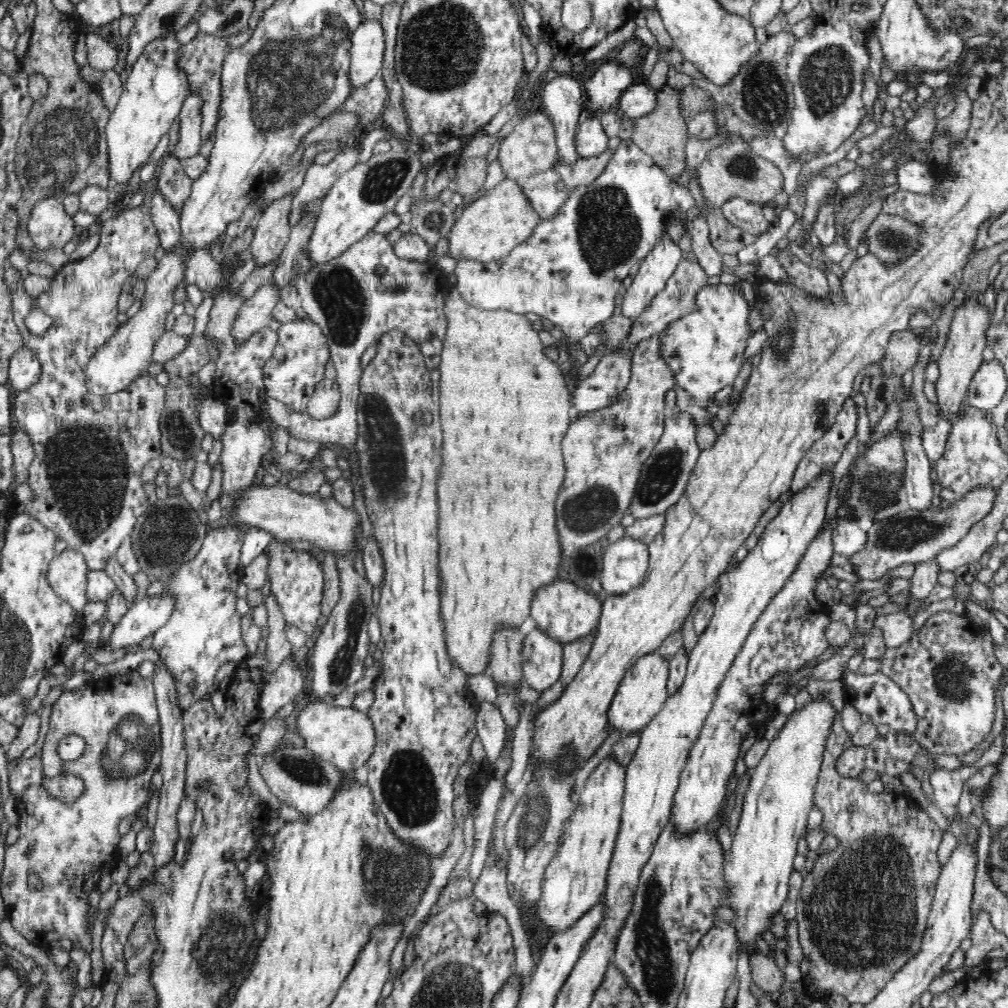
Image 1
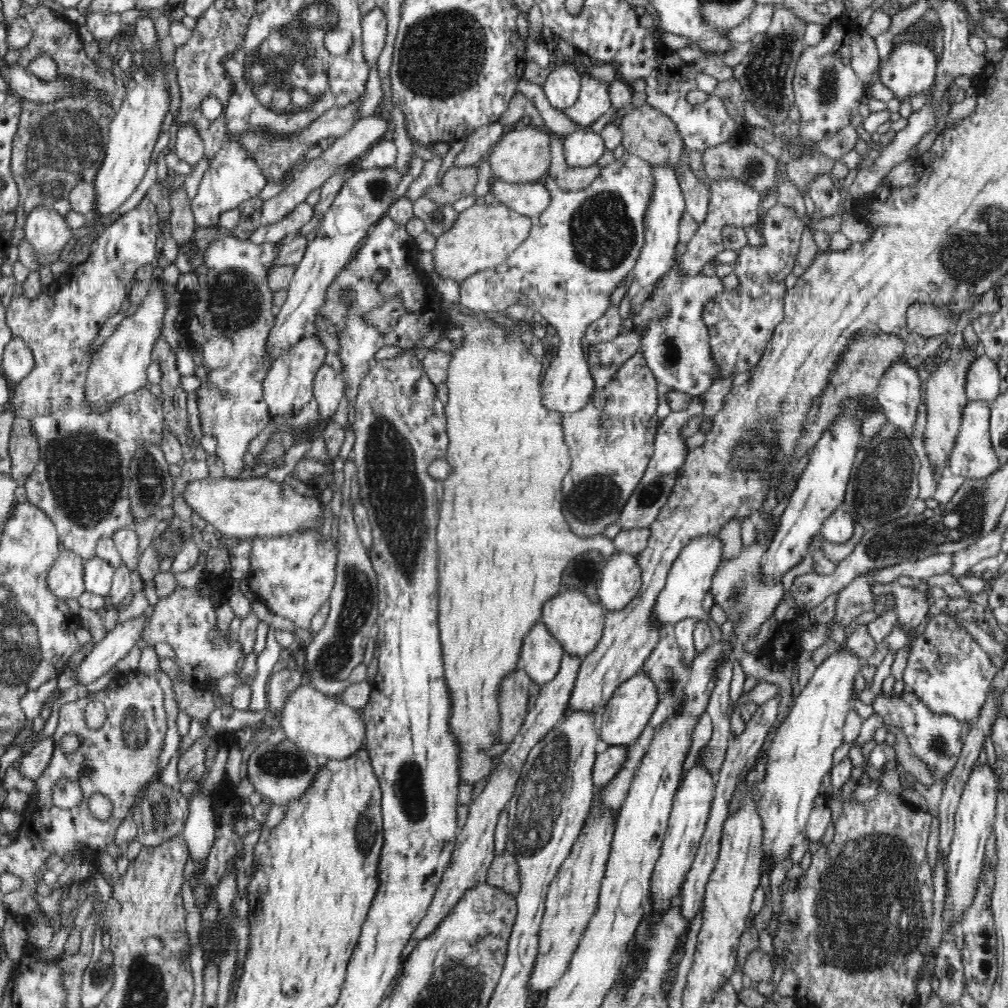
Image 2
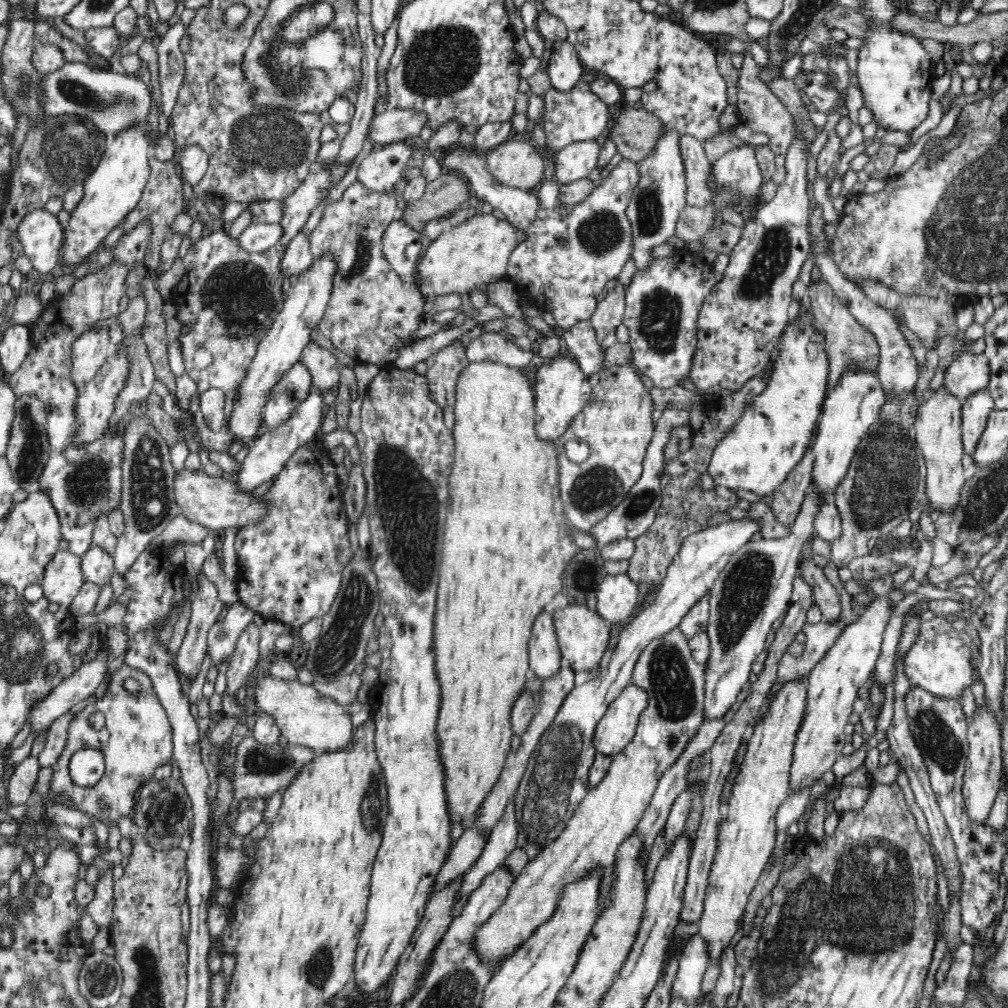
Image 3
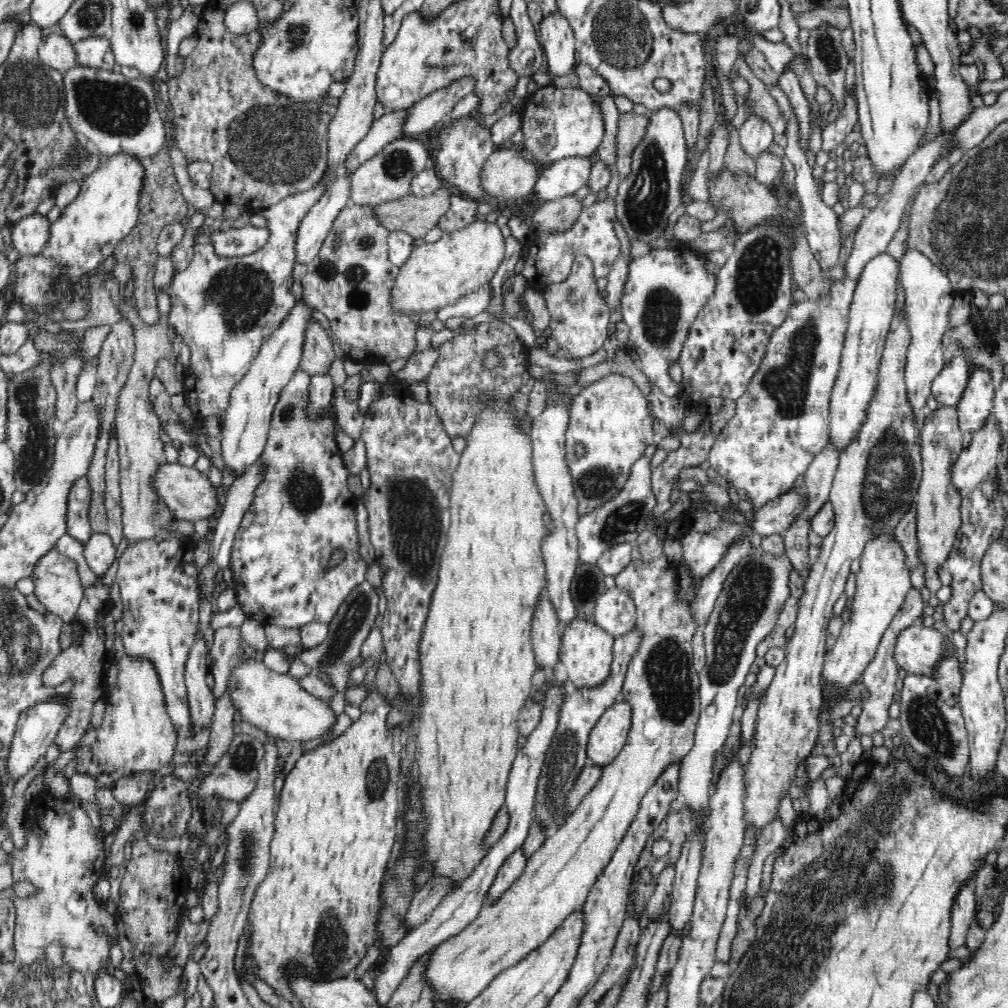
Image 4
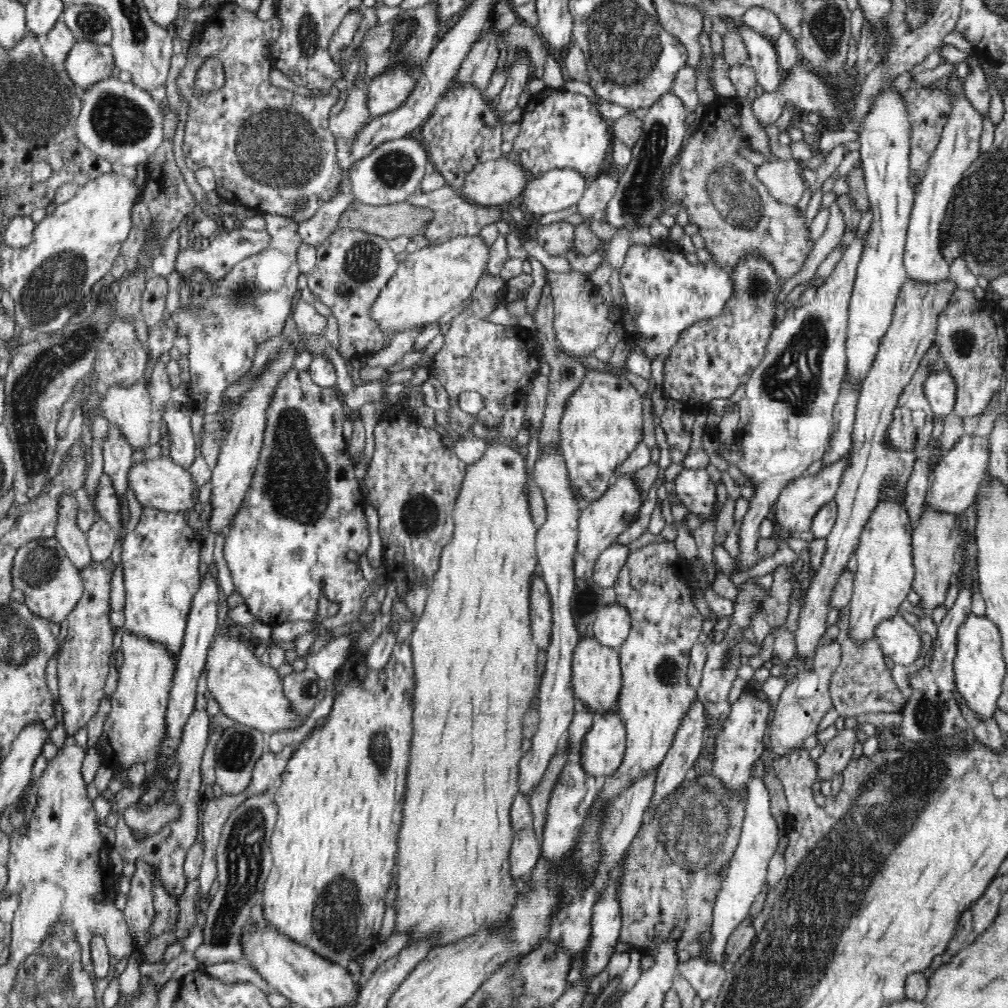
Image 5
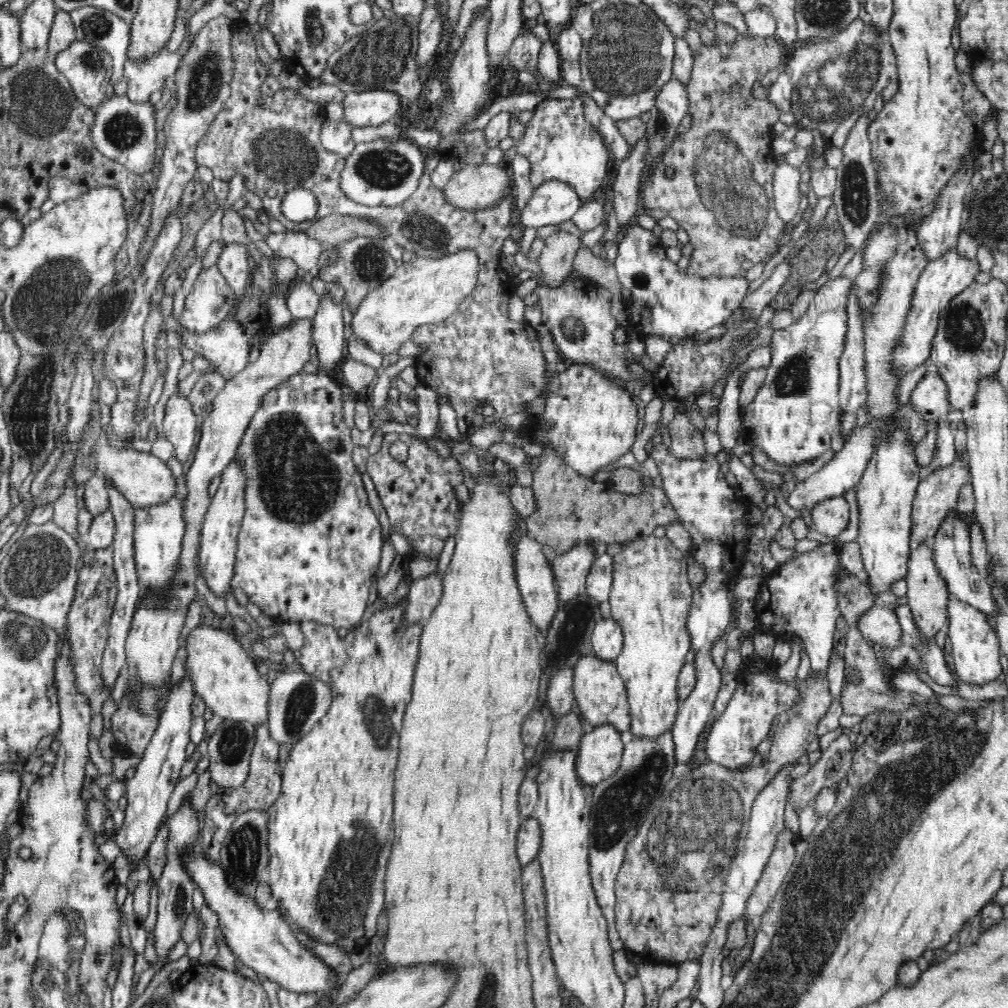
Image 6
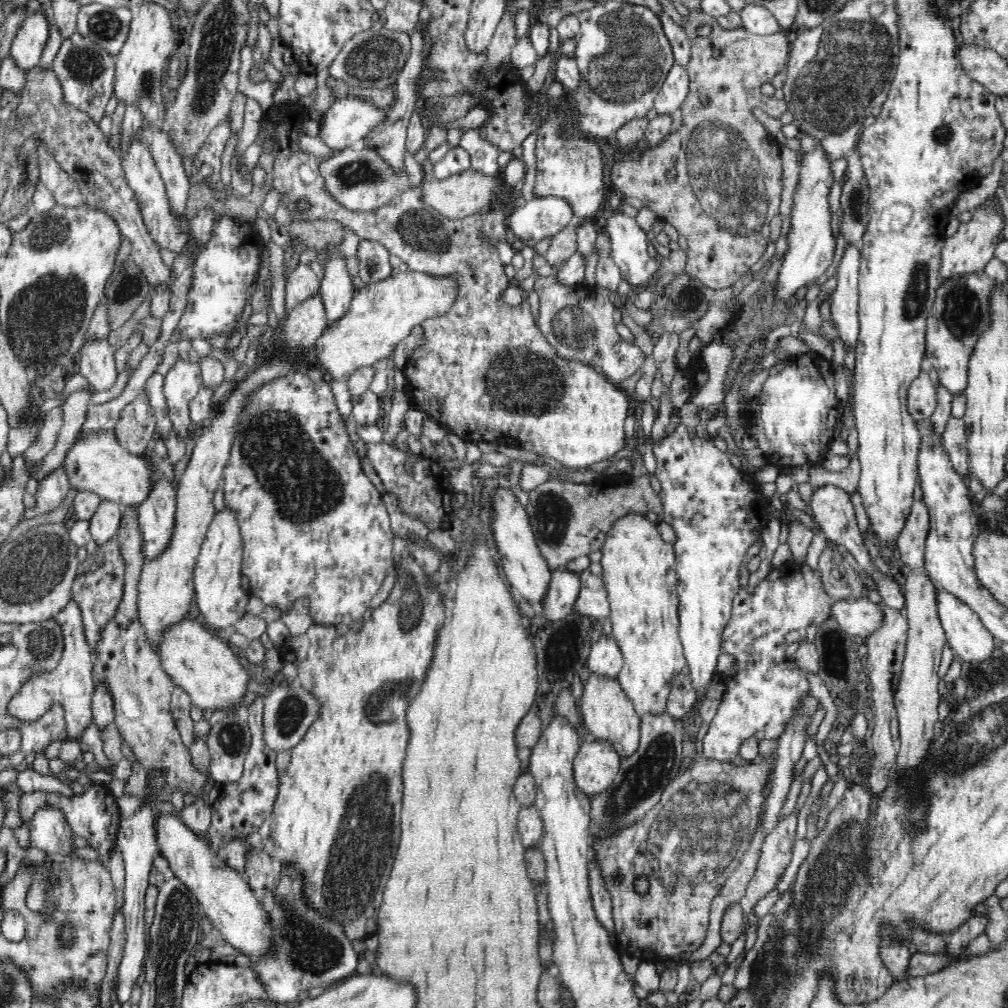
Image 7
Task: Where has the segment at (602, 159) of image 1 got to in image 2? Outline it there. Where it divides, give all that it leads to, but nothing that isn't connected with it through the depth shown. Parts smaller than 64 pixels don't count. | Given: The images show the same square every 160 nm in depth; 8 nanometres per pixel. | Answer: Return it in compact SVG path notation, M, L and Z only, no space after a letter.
M551 134L551 166L550 175L556 185L563 191L578 191L588 188L601 172L600 166L594 164L588 168L569 168L564 155L562 137Z

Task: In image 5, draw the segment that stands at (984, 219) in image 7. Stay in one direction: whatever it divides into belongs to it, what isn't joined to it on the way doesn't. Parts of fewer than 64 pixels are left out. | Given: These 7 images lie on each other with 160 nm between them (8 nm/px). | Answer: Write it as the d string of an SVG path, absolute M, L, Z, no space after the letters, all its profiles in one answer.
M907 278L903 284L895 304L892 322L880 343L876 358L862 382L862 392L855 410L852 444L849 450L849 465L845 468L840 479L834 502L837 504L837 517L830 534L825 539L825 551L820 564L815 570L806 592L804 606L798 618L798 630L795 632L796 658L788 661L788 668L781 670L781 676L790 684L798 672L806 670L817 653L820 638L827 630L826 622L835 587L839 582L844 568L847 568L850 556L855 554L859 544L861 530L868 522L872 511L878 502L882 488L886 484L895 484L897 490L905 492L907 482L914 470L914 462L918 452L896 451L888 445L886 436L890 422L894 420L894 408L904 388L910 384L913 374L917 371L923 356L927 354L930 345L937 335L937 320L941 310L948 304L953 292L958 289L951 280L942 282L917 282Z

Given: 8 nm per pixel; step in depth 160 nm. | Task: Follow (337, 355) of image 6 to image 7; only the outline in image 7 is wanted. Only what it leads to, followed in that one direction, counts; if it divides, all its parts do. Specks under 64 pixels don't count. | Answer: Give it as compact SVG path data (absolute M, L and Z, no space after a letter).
M331 245L323 250L329 258L321 280L320 293L328 325L340 320L348 312L354 294L352 277L346 269L347 262L340 257L338 248L340 246Z

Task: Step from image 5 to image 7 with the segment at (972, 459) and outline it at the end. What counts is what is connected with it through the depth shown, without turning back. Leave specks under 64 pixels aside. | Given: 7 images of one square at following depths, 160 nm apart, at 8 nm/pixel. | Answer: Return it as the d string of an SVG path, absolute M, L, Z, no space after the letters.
M924 499L913 501L904 528L896 538L899 564L922 569L925 564L925 542L930 528L930 513Z

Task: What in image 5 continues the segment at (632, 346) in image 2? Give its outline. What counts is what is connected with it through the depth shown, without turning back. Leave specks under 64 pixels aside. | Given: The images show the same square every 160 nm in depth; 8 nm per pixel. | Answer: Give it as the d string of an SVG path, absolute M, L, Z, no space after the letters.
M548 271L545 280L549 284L554 313L554 330L558 347L574 358L590 356L606 342L606 337L615 322L608 319L608 307L589 275L572 271L559 273Z

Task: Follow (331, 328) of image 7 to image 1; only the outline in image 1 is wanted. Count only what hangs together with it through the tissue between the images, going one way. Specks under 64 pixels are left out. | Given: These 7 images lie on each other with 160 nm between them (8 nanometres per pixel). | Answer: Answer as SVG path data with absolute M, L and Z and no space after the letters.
M504 178L494 188L464 208L448 236L450 258L470 259L481 263L504 259L515 247L533 236L541 218L526 199L521 183Z

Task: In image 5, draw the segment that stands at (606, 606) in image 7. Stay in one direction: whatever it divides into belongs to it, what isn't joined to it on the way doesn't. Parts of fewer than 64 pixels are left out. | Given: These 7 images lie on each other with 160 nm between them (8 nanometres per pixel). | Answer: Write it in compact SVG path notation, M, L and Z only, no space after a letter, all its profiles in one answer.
M614 543L612 546L606 548L604 552L596 561L592 580L598 584L602 589L614 587L618 579L619 572L624 566L630 549L628 545Z

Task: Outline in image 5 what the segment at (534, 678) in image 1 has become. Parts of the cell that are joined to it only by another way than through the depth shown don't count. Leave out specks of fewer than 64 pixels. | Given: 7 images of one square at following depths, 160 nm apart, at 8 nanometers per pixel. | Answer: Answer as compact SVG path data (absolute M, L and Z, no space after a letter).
M538 572L535 573L530 594L531 635L534 644L544 651L547 651L551 640L553 624L551 602L546 582Z

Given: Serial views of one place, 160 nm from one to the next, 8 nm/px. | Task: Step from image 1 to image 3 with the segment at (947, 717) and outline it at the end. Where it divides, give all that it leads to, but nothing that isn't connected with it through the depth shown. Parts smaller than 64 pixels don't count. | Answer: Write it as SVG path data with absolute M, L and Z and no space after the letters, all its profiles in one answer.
M934 617L922 622L917 642L907 653L904 672L911 680L912 685L931 692L940 698L960 700L962 692L976 682L980 677L979 667L972 664L973 641L966 632L958 632L952 628L947 618Z

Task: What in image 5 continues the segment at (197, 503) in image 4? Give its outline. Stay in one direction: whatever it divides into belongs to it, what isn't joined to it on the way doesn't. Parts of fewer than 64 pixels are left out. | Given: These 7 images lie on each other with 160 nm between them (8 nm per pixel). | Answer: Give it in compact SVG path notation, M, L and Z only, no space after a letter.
M162 456L158 459L145 459L128 470L127 474L128 486L132 488L136 496L136 500L144 507L155 508L158 510L164 510L166 512L186 512L186 510L192 510L192 508L198 508L194 505L194 494L196 494L196 481L192 478L192 473L189 469L176 464L170 456Z

